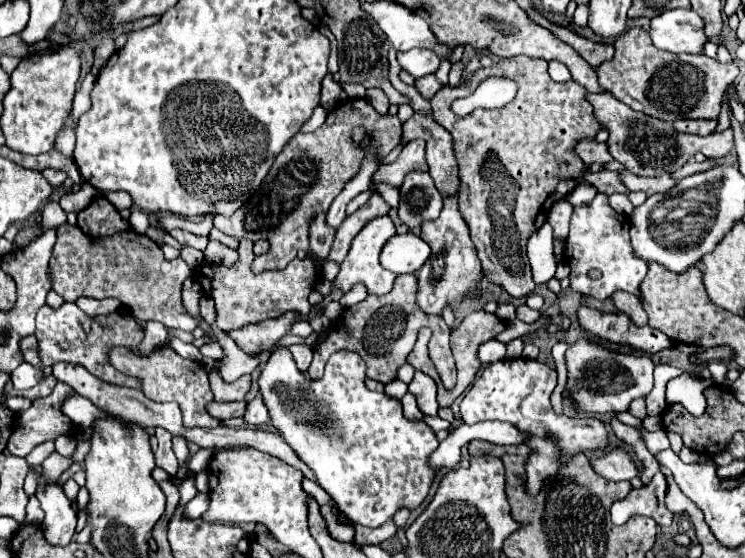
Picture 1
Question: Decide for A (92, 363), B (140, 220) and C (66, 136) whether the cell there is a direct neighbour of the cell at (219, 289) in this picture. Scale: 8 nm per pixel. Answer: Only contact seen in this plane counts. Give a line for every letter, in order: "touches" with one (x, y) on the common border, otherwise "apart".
A: apart
B: apart
C: apart

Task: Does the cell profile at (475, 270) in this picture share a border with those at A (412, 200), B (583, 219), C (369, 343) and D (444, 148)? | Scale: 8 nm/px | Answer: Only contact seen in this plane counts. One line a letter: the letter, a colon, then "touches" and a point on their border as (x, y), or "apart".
A: touches (437, 216)
B: apart
C: touches (417, 302)
D: touches (450, 195)

